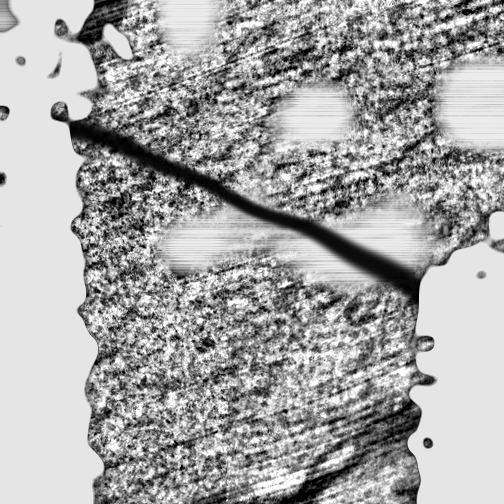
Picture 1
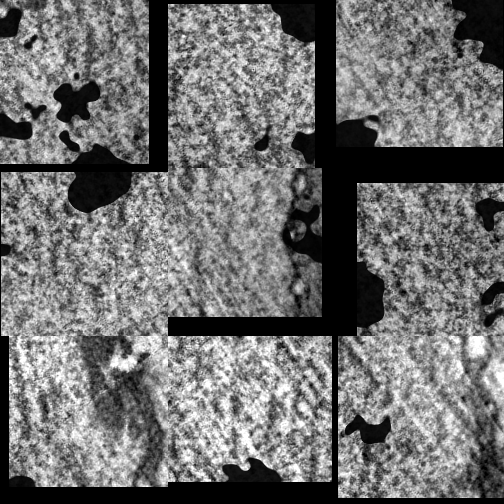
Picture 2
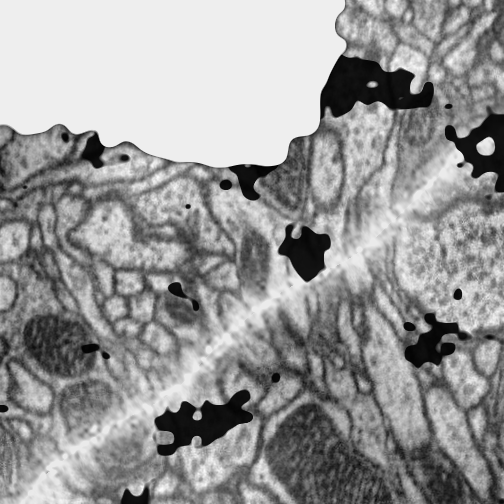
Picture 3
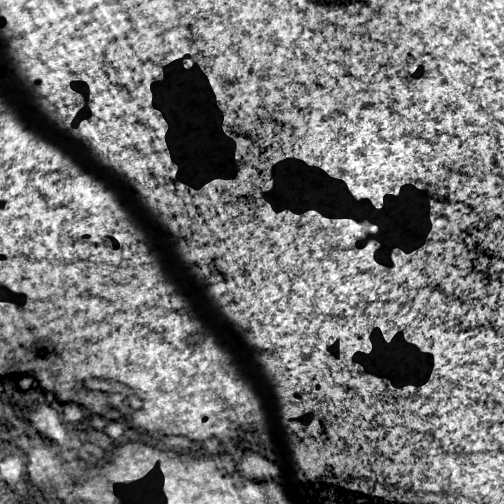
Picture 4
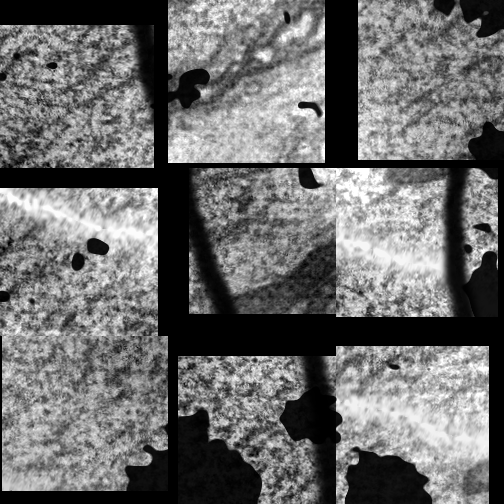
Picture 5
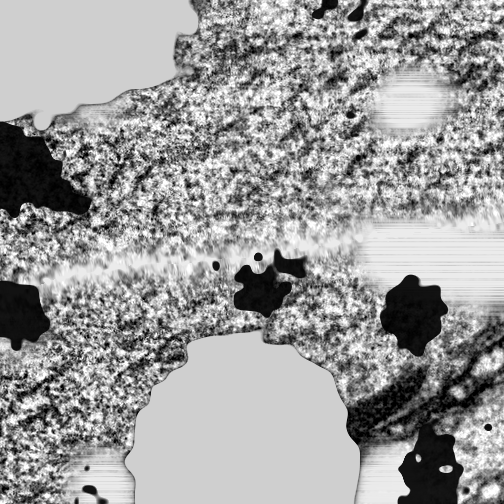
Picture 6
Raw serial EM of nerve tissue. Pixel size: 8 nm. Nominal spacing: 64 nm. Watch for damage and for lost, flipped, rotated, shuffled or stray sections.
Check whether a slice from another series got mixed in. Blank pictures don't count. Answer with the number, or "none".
3

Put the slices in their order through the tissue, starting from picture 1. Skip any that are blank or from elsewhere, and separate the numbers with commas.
1, 2, 4, 5, 6

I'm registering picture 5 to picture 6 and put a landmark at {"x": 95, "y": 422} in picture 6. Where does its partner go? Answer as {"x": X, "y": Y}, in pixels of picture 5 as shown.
{"x": 108, "y": 113}

